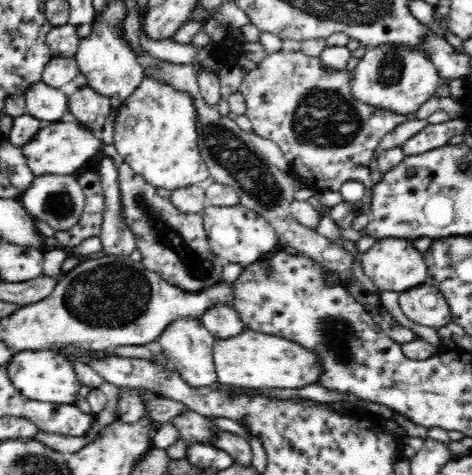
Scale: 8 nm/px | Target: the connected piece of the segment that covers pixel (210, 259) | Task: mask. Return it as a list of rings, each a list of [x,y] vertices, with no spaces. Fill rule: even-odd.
[[[125,161],[117,165],[117,169],[121,213],[136,239],[143,266],[185,292],[202,292],[221,282],[221,273],[229,262],[213,254],[203,227],[203,217],[198,213],[180,212],[170,199],[159,196],[157,188],[137,175]]]

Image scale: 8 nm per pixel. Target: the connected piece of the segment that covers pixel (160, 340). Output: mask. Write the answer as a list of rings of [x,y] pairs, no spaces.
[[[180,318],[162,332],[157,338],[155,346],[164,351],[169,364],[192,388],[216,388],[218,386],[218,375],[214,367],[214,344],[215,336],[203,326],[203,322],[198,318]]]

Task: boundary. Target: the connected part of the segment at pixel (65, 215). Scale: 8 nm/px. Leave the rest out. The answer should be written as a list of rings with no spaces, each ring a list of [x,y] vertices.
[[[76,174],[35,176],[32,184],[21,195],[20,201],[34,219],[46,222],[58,233],[64,233],[78,224],[85,205],[85,196],[77,176]]]

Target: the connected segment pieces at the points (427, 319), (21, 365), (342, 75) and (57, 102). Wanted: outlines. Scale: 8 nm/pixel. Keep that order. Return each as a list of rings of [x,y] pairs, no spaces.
[[[424,284],[402,292],[398,297],[399,305],[408,320],[440,328],[452,322],[451,308],[439,288]]]
[[[23,350],[17,352],[5,366],[8,376],[24,396],[40,402],[69,404],[77,400],[81,382],[78,380],[72,363],[56,350]]]
[[[280,50],[269,53],[254,70],[246,72],[238,91],[246,103],[245,115],[252,123],[253,132],[280,147],[289,162],[288,173],[293,175],[293,178],[303,187],[311,188],[316,192],[325,190],[336,192],[344,182],[350,182],[350,180],[362,182],[365,188],[364,196],[360,198],[358,205],[351,205],[348,208],[349,218],[359,213],[370,214],[374,186],[370,177],[370,162],[382,138],[392,132],[396,126],[409,120],[406,115],[380,110],[379,107],[364,104],[352,97],[352,73],[326,69],[318,57],[308,56],[301,51]]]
[[[41,81],[29,87],[23,95],[26,102],[25,114],[44,123],[66,119],[66,112],[69,110],[68,96],[58,88]]]

